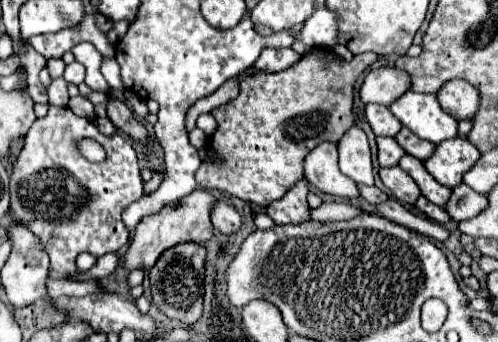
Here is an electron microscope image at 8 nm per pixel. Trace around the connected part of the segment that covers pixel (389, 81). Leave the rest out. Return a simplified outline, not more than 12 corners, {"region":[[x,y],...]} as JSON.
{"region":[[374,68],[360,88],[364,104],[390,106],[410,90],[410,74]]}

